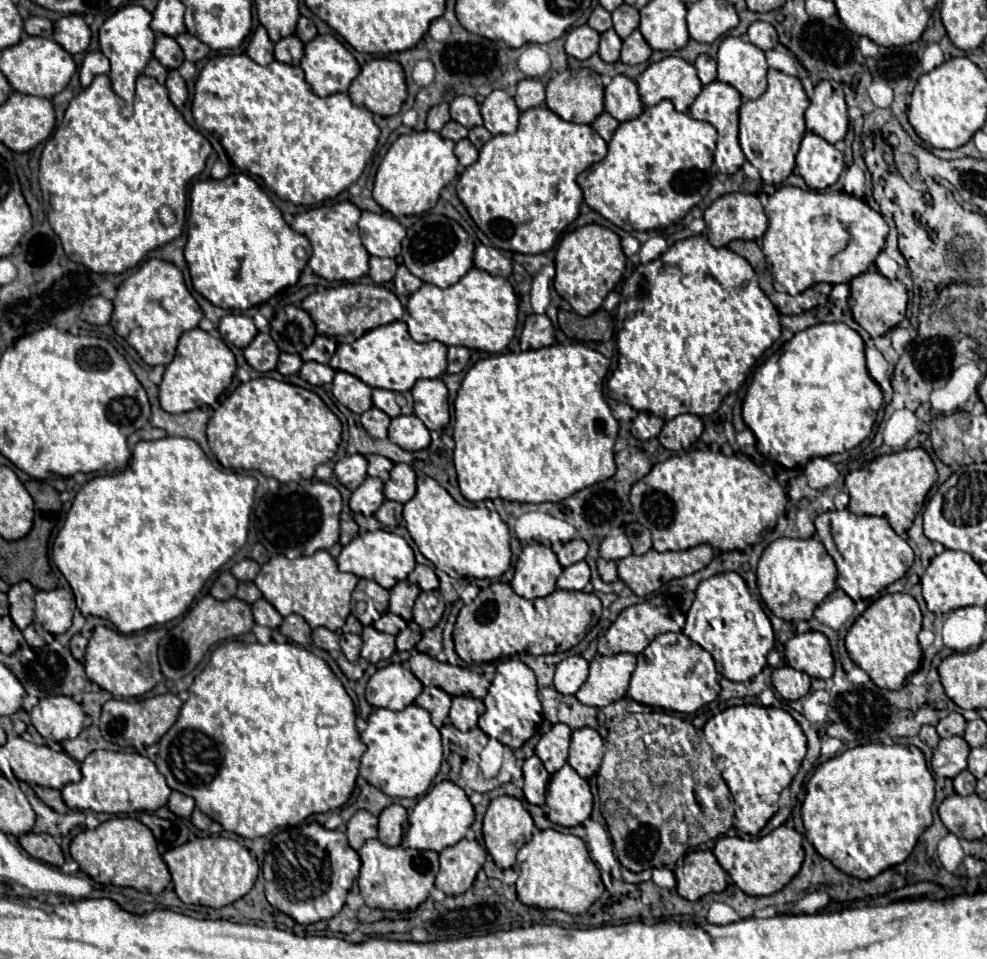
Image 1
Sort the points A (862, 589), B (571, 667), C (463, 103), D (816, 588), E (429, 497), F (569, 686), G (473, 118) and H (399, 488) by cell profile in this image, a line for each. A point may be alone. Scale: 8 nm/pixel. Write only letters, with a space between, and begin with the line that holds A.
A
B F
C G
D
E
H

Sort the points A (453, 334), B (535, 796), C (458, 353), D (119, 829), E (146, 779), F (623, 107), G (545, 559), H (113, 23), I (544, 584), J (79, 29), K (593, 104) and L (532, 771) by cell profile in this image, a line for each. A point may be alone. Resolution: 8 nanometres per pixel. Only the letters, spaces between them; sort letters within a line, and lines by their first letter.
A
B L
C
D
E
F
G I
H
J
K

